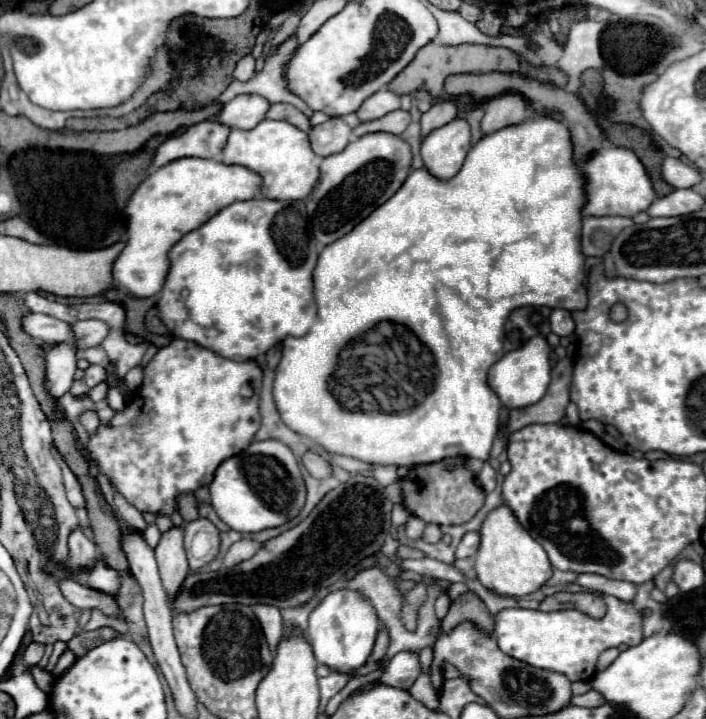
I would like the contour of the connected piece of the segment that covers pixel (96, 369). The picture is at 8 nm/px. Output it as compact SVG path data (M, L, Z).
M89 365L89 369L85 371L85 381L89 387L95 387L97 383L105 381L105 377L107 377L107 371L101 365Z

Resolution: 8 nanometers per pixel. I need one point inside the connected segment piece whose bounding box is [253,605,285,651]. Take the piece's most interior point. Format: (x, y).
(269, 617)

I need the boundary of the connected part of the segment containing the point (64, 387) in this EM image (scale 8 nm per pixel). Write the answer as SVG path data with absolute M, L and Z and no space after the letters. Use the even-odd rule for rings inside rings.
M53 345L47 349L47 389L55 397L65 395L71 389L73 375L77 369L77 353L71 345Z

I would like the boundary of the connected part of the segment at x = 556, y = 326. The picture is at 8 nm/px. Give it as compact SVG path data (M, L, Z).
M553 309L549 323L551 323L551 331L557 333L559 337L567 337L575 329L575 323L573 323L571 313L567 309Z

